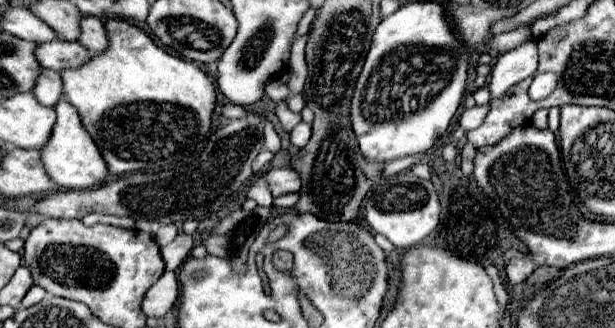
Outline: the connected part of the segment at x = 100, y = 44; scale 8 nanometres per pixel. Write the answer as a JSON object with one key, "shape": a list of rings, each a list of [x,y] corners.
{"shape":[[[84,16],[80,22],[80,28],[82,28],[82,36],[78,42],[82,46],[86,46],[92,52],[104,52],[108,48],[106,28],[104,28],[104,22],[100,18]]]}

